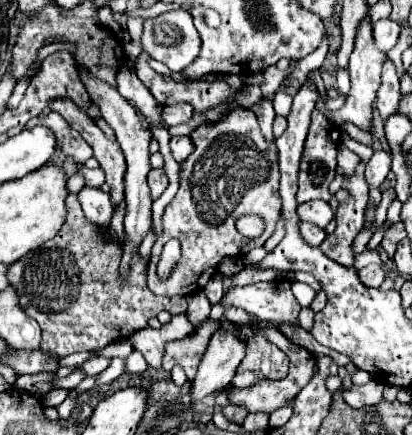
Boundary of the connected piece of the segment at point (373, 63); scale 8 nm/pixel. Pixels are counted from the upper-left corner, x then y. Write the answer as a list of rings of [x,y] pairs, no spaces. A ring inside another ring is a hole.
[[[366,16],[366,20],[362,20],[362,24],[358,26],[358,36],[356,36],[356,40],[354,40],[354,50],[352,50],[352,54],[350,54],[348,72],[350,72],[352,88],[350,88],[350,92],[348,92],[346,104],[336,112],[338,118],[356,124],[356,126],[362,128],[362,130],[370,130],[370,126],[372,126],[372,104],[374,104],[374,100],[376,100],[376,90],[380,88],[380,70],[382,70],[382,64],[386,62],[386,58],[388,58],[386,52],[380,52],[380,50],[374,46],[372,22],[370,22],[370,16]]]

